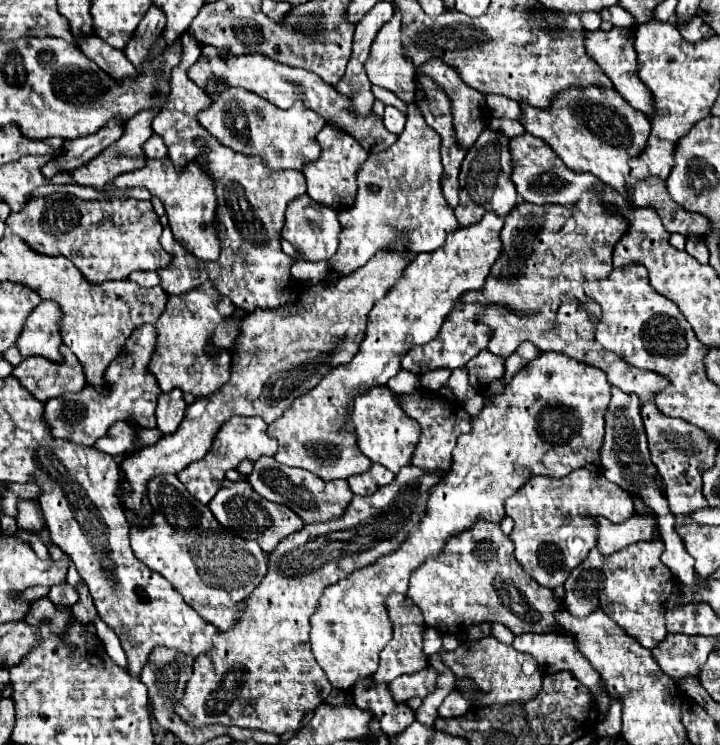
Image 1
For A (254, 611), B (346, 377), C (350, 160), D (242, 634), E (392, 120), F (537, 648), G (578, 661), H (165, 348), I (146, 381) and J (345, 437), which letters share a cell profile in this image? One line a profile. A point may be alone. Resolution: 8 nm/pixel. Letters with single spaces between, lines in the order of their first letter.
A D
B J
C
E
F G
H
I

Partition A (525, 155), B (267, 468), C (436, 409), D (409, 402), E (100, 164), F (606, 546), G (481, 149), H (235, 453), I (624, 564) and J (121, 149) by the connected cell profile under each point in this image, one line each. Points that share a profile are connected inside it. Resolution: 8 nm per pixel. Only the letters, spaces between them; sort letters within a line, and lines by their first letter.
A
B
C D
E J
F
G
H
I

